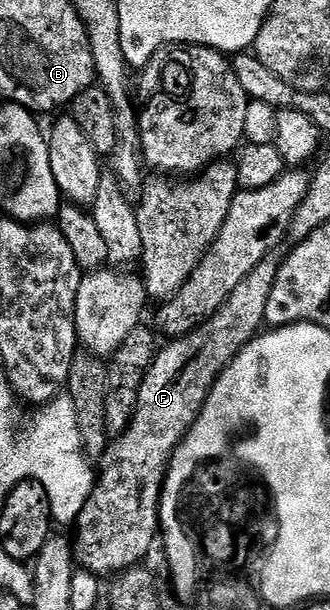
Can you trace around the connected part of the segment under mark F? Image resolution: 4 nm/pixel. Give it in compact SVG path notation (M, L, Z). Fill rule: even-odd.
M272 255L265 258L261 263L257 263L257 267L253 267L253 271L249 271L249 275L245 275L245 279L241 279L241 283L237 283L237 291L233 291L233 295L229 295L229 299L221 306L209 320L204 321L202 325L197 326L192 333L187 333L183 337L177 337L166 342L167 346L160 348L155 355L155 362L149 367L149 371L145 375L145 379L141 383L141 391L137 395L137 407L132 415L129 424L122 430L119 437L110 442L107 450L103 453L101 460L97 465L97 484L91 488L89 499L85 503L85 507L81 507L81 515L76 519L73 532L75 532L75 541L73 537L73 556L77 562L79 569L87 569L91 573L95 573L101 579L110 578L112 575L126 573L129 569L134 569L147 557L147 552L155 545L155 536L159 533L159 500L163 497L163 481L168 480L167 468L171 462L171 456L175 454L178 445L187 438L195 421L199 420L199 412L205 407L209 391L215 386L215 380L223 374L225 367L239 352L245 348L255 337L259 336L265 325L265 306L269 303L269 294L273 291L273 283L277 279L277 271L279 270L281 261L278 256Z

